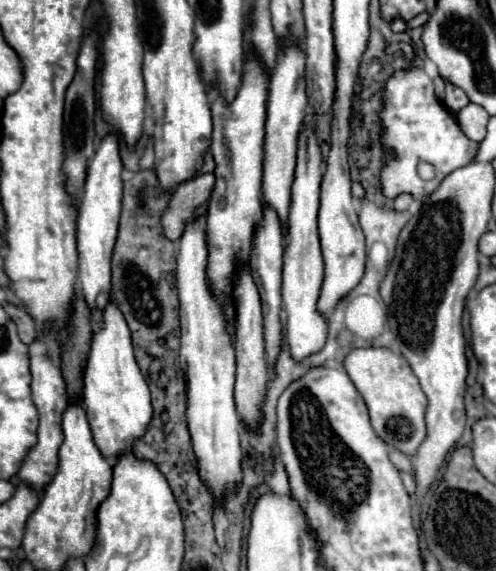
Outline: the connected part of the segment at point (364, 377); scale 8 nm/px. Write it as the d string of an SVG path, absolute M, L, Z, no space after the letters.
M356 348L346 356L344 368L368 406L376 434L406 456L414 456L426 436L424 412L428 400L406 358L398 356L390 348Z

